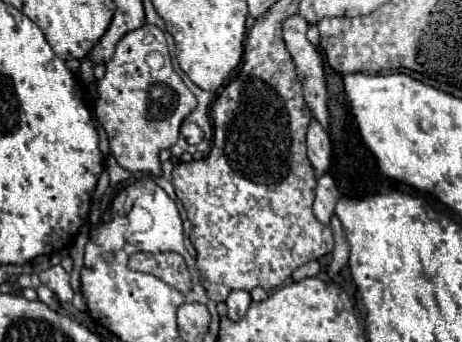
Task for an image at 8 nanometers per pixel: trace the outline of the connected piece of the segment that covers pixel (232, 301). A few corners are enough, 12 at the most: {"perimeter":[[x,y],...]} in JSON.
{"perimeter":[[234,290],[226,298],[228,318],[238,322],[252,304],[250,292]]}

